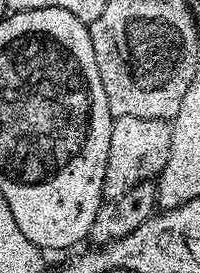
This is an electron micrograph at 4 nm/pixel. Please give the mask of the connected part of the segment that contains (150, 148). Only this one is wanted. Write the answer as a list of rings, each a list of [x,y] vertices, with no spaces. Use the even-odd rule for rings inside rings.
[[[130,116],[116,117],[111,126],[111,146],[107,150],[107,170],[103,174],[102,197],[105,200],[123,198],[129,190],[135,190],[148,180],[156,181],[161,171],[167,166],[167,158],[171,154],[171,124],[168,120],[155,118],[131,118]]]

